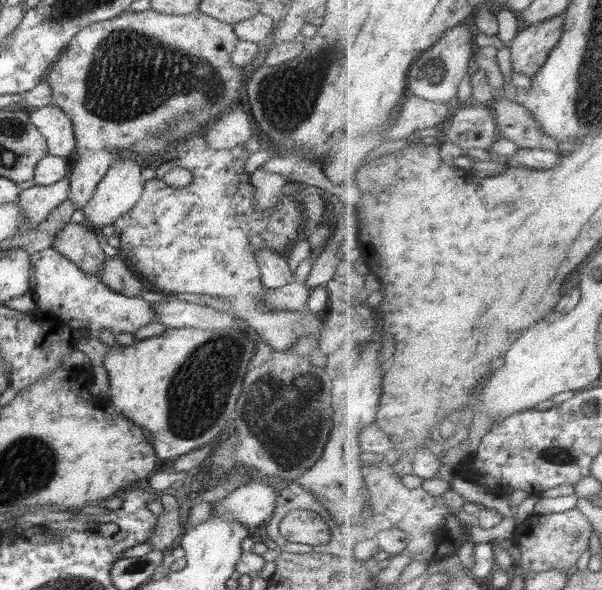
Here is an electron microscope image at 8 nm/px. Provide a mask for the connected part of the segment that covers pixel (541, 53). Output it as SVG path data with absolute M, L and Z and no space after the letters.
M566 16L525 27L512 43L513 69L530 78L536 77L548 63L565 34Z

